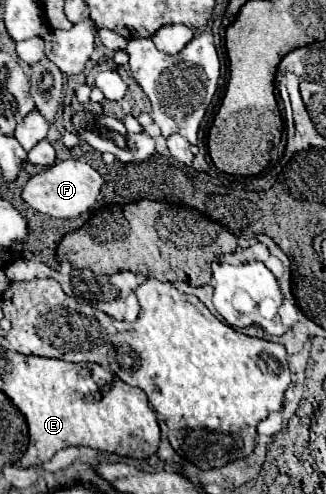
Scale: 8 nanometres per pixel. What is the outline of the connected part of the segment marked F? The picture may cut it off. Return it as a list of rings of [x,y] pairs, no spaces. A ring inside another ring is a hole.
[[[69,159],[69,161],[59,161],[51,167],[47,167],[45,171],[33,175],[27,181],[27,185],[23,187],[23,199],[39,213],[71,219],[71,217],[79,217],[89,207],[93,207],[93,203],[97,201],[97,195],[101,191],[101,185],[103,185],[103,179],[91,165]]]

